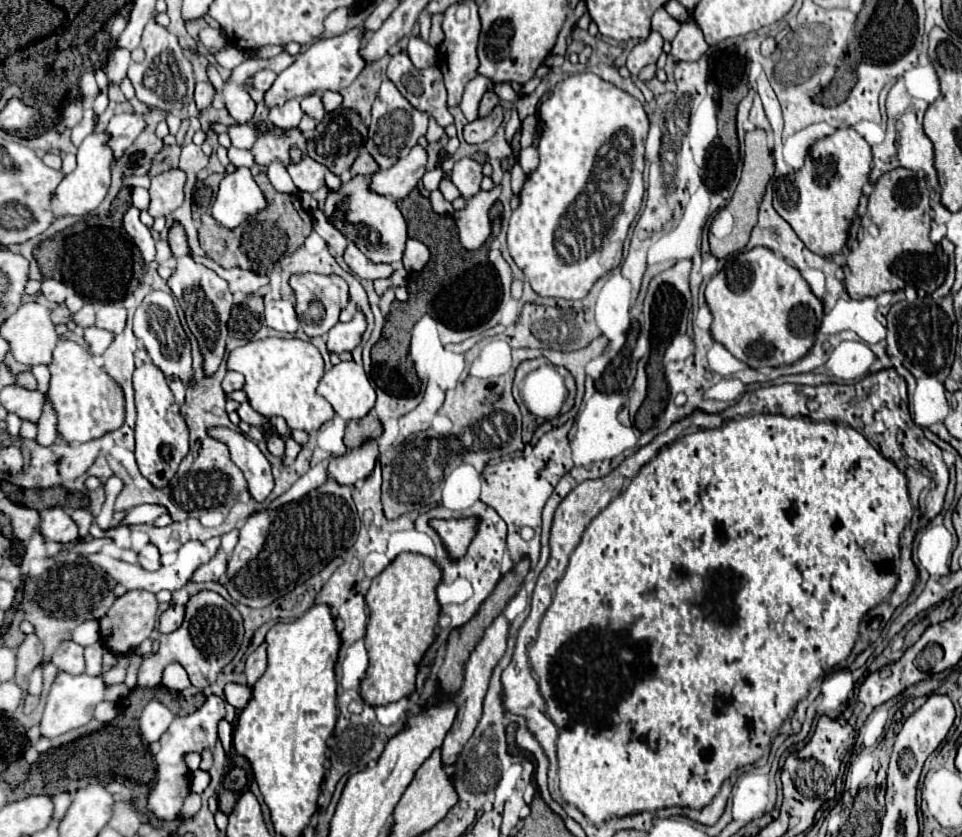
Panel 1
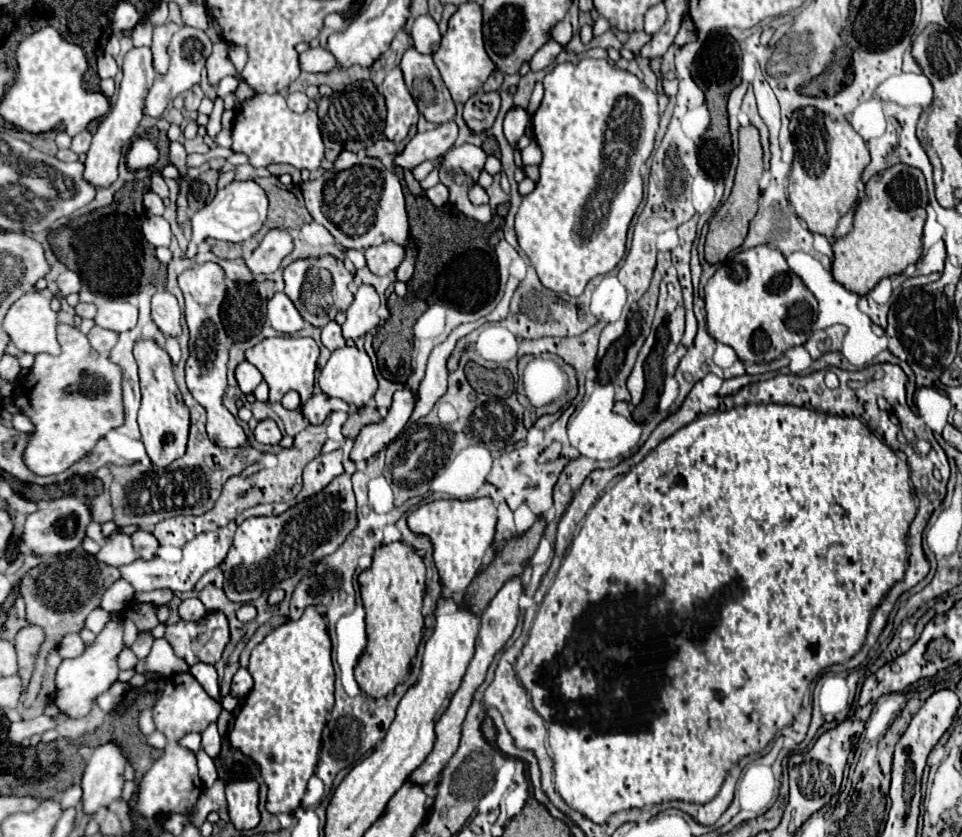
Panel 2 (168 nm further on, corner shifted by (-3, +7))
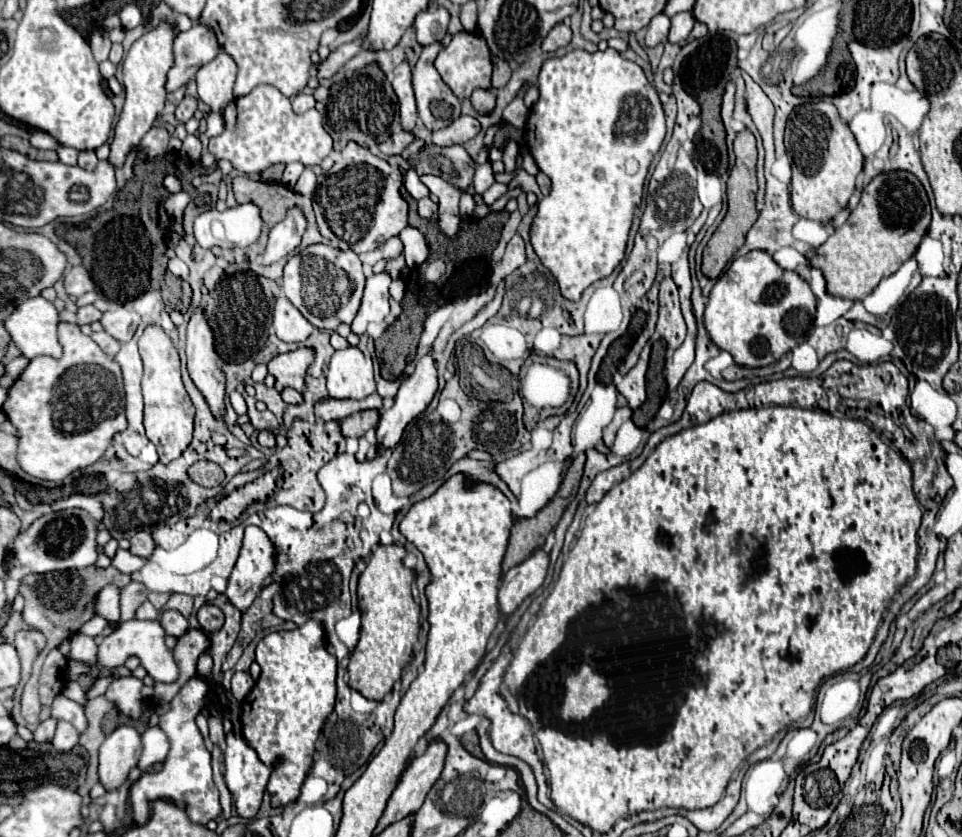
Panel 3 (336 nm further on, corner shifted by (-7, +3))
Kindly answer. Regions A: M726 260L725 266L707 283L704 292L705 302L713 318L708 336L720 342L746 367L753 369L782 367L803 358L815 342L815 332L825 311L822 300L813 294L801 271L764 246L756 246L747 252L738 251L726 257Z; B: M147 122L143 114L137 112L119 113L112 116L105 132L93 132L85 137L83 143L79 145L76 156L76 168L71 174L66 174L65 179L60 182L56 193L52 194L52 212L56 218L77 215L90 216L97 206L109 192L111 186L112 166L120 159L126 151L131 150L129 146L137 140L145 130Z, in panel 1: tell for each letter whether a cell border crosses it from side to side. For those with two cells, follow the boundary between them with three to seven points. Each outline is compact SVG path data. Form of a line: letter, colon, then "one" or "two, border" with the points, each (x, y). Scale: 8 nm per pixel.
A: one
B: two, border (107, 130), (109, 135), (107, 143), (112, 149), (115, 161)

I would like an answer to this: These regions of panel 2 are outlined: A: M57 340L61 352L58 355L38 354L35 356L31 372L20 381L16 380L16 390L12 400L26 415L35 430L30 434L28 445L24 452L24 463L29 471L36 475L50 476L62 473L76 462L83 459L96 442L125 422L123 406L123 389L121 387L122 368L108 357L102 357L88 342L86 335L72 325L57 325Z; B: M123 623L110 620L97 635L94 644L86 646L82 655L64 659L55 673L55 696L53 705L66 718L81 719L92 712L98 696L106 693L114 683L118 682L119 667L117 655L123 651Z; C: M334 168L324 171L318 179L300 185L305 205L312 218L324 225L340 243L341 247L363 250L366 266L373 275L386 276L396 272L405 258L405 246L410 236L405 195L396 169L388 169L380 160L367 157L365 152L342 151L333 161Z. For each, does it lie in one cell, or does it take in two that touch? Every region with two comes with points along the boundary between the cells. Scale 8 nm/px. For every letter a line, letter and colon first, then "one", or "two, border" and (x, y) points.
A: one
B: one
C: two, border (404, 246), (392, 240), (386, 240), (379, 245), (368, 246), (363, 250)

